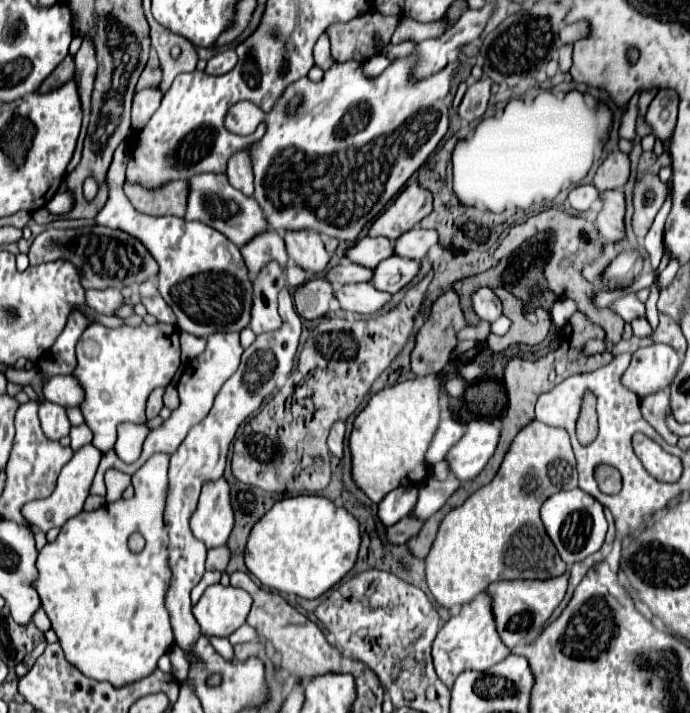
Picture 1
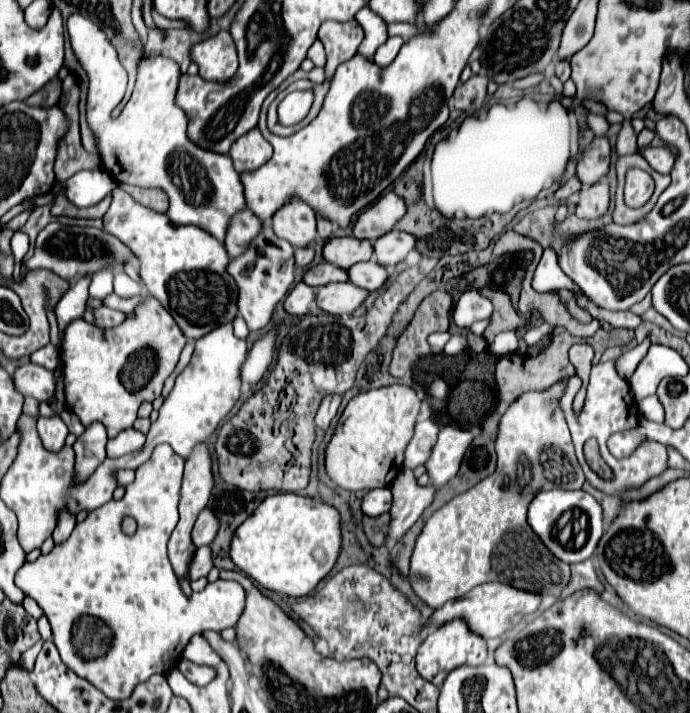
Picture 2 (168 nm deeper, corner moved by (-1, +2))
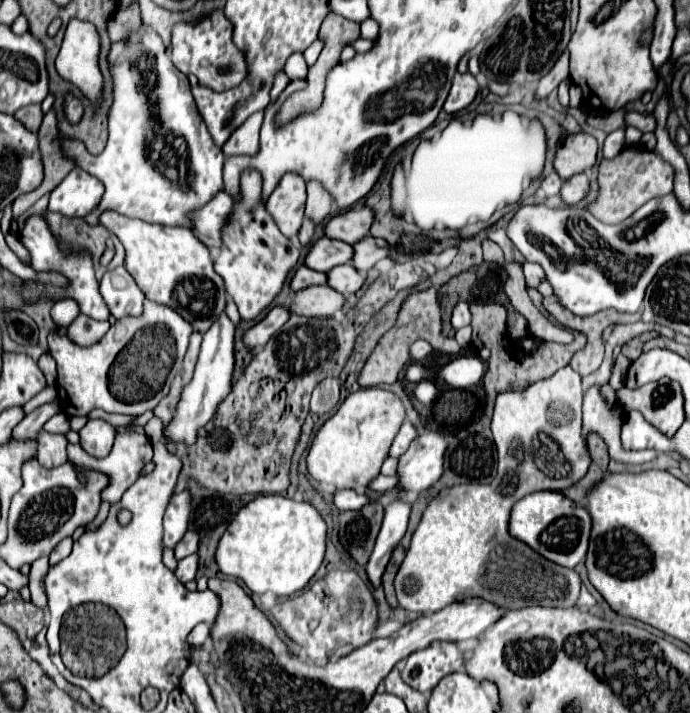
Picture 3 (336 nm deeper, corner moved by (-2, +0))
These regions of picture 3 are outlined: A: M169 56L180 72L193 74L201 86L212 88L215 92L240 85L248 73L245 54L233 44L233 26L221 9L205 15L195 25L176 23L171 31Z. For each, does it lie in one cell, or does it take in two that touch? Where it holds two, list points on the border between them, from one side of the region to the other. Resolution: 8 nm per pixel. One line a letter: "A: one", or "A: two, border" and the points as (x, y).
A: one

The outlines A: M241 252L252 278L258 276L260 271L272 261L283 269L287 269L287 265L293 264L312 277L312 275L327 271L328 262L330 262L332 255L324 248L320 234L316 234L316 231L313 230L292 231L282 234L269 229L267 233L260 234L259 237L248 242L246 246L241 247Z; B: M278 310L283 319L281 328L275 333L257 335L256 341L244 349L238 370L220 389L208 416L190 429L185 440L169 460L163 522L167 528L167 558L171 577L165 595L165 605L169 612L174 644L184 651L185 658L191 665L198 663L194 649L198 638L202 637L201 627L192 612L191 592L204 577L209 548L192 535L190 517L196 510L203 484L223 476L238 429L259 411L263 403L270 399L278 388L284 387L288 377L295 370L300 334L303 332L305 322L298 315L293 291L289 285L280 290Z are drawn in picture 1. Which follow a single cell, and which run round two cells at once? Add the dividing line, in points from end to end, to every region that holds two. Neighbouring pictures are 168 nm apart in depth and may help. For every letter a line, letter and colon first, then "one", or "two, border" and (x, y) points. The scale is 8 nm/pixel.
A: two, border (284, 234), (285, 250), (290, 263)
B: one

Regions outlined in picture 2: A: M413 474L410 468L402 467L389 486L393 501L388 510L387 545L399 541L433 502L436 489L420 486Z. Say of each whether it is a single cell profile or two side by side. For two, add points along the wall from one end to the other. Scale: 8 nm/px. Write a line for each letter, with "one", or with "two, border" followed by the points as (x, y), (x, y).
A: one

